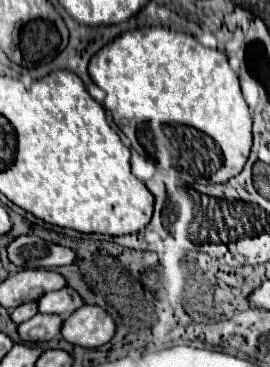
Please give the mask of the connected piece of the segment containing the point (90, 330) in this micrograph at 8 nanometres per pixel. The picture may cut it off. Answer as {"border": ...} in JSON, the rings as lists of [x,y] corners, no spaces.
{"border":[[[82,305],[62,323],[62,337],[80,347],[96,349],[112,339],[116,331],[114,319],[96,305]]]}

